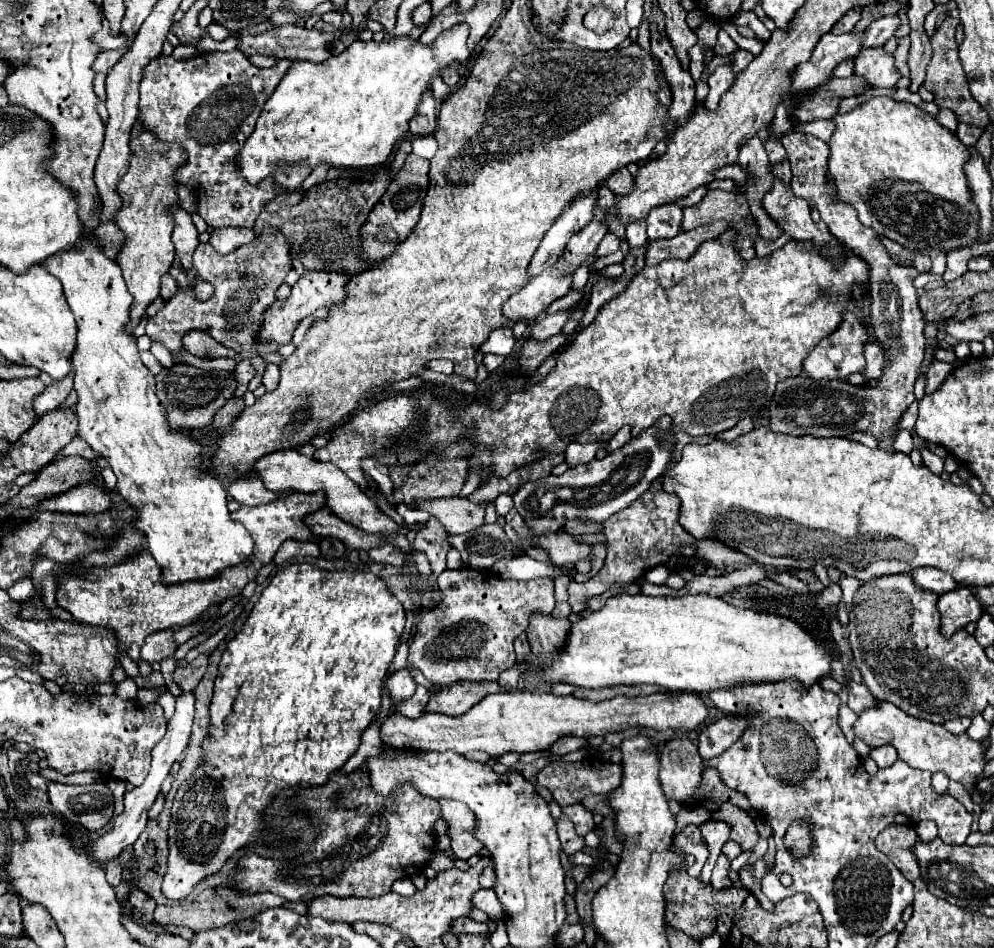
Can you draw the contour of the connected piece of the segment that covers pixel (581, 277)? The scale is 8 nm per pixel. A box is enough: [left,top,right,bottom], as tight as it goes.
[572,254,597,290]

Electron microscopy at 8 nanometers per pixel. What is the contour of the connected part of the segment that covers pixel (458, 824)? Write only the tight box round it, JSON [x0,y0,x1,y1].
[439,800,485,860]

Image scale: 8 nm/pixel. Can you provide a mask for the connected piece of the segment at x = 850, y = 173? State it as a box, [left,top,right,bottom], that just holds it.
[827,98,977,252]

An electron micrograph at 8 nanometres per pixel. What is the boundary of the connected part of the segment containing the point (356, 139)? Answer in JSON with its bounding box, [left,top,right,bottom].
[237,22,471,184]

